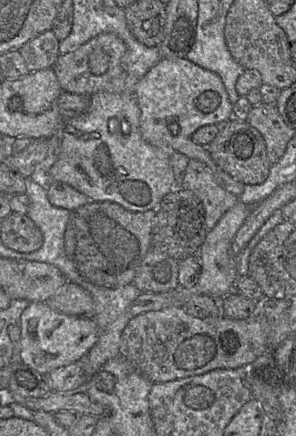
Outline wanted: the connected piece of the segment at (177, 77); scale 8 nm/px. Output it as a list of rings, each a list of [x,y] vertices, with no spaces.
[[[161,58],[148,72],[143,76],[135,85],[132,95],[135,97],[137,104],[141,111],[140,116],[140,130],[143,138],[152,145],[166,148],[170,151],[175,151],[174,146],[180,146],[188,138],[191,138],[192,134],[202,126],[215,124],[222,125],[229,120],[233,115],[233,104],[231,103],[225,86],[220,76],[212,71],[206,70],[195,63],[189,61],[186,58]]]

